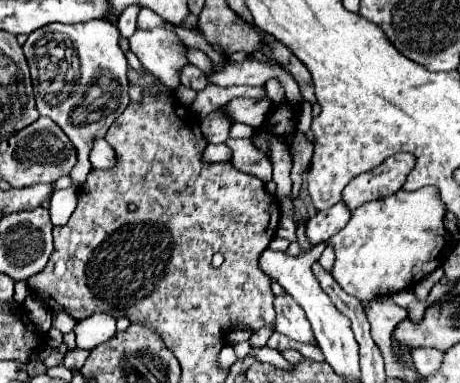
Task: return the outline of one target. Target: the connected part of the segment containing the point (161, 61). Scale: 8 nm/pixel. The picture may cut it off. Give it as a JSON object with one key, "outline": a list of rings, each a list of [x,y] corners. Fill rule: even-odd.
{"outline":[[[160,27],[150,31],[136,29],[128,41],[140,63],[152,71],[152,75],[156,75],[166,87],[174,89],[180,85],[178,71],[188,63],[184,55],[186,47],[172,31]]]}

